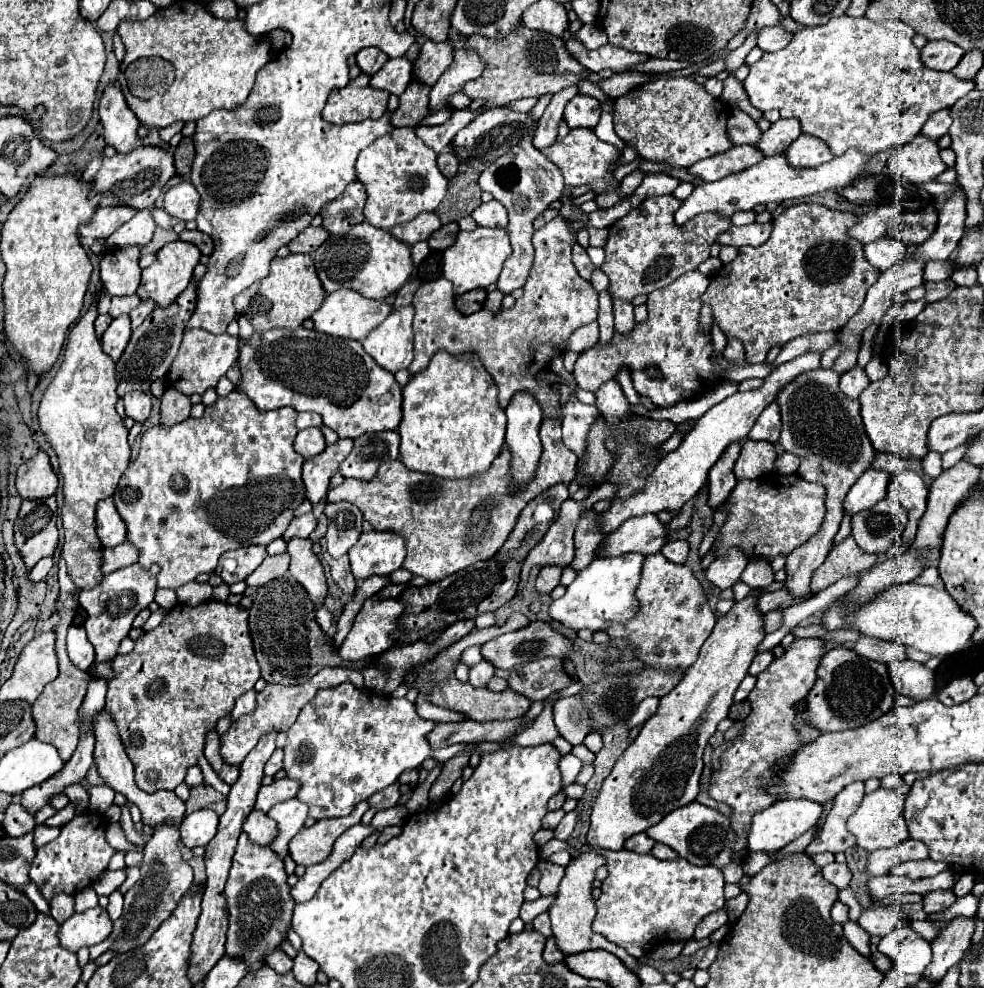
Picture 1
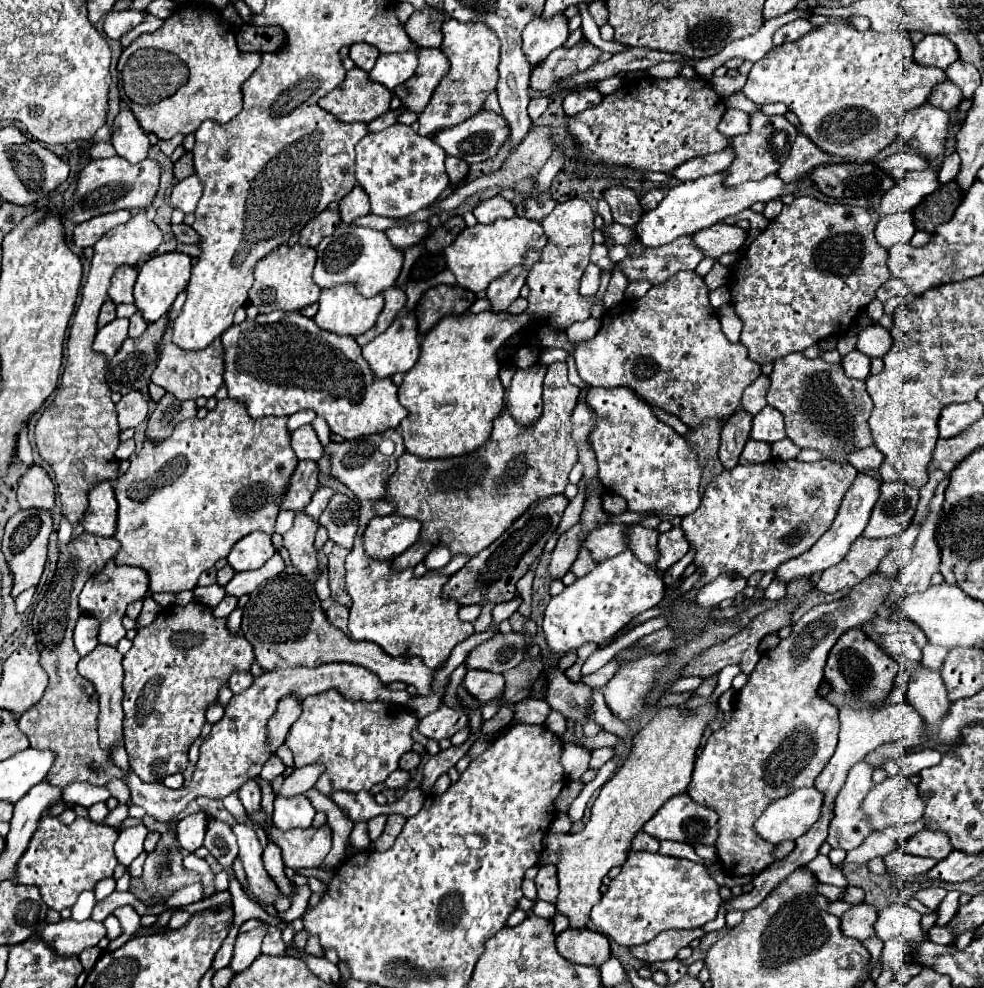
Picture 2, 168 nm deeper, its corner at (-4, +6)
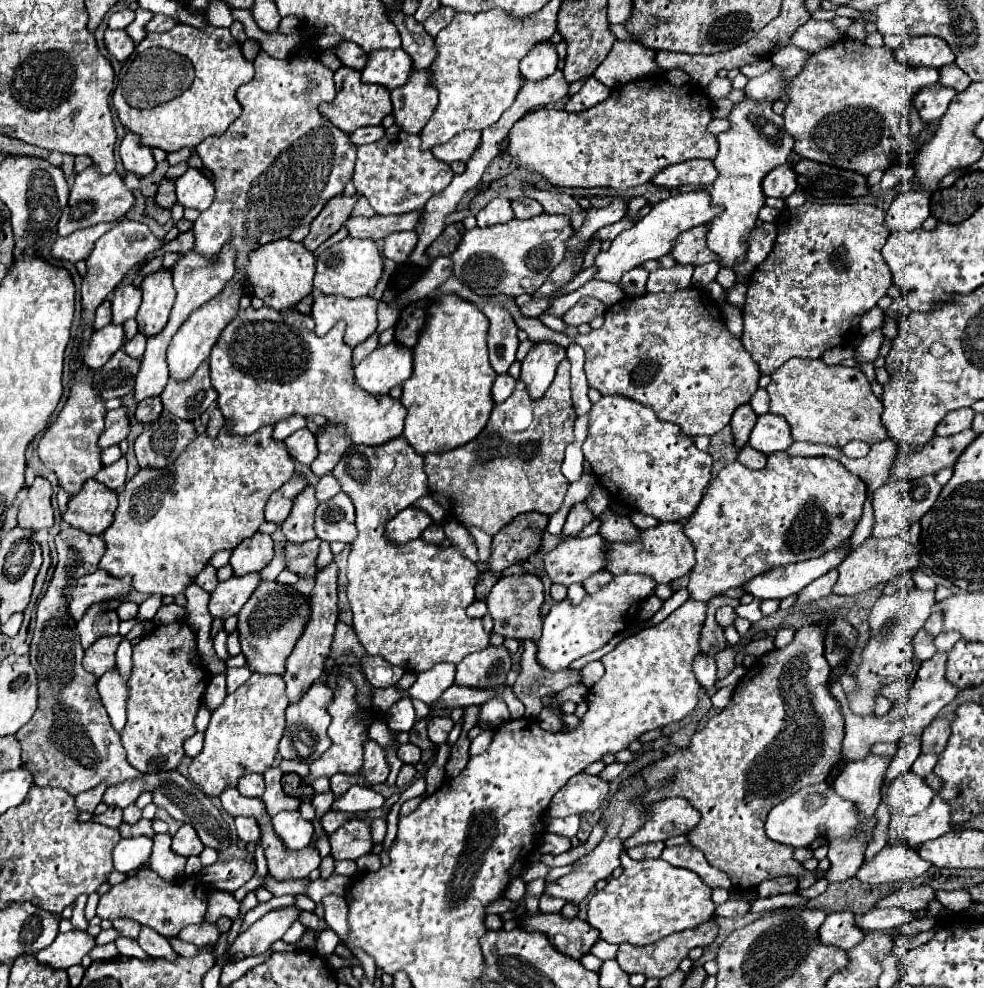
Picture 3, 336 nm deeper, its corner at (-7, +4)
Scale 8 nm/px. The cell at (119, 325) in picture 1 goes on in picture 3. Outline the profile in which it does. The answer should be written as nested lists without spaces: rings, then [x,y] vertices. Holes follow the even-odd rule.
[[[110,323],[104,329],[94,331],[90,347],[84,355],[84,363],[90,369],[100,369],[118,349],[122,349],[122,345],[124,345],[124,327]]]

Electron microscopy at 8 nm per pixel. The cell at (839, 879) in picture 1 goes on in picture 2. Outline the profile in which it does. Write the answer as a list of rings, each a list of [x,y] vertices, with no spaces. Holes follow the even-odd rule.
[[[817,855],[809,865],[811,871],[817,871],[817,881],[819,883],[827,883],[827,885],[835,885],[835,887],[847,887],[847,881],[841,873],[841,869],[837,869],[829,857],[825,855]]]

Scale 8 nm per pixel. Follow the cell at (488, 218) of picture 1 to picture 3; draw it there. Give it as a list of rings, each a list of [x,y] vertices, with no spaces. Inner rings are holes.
[[[504,197],[492,199],[478,215],[478,227],[490,227],[496,223],[508,223],[514,217],[514,211],[510,207],[510,201]]]

